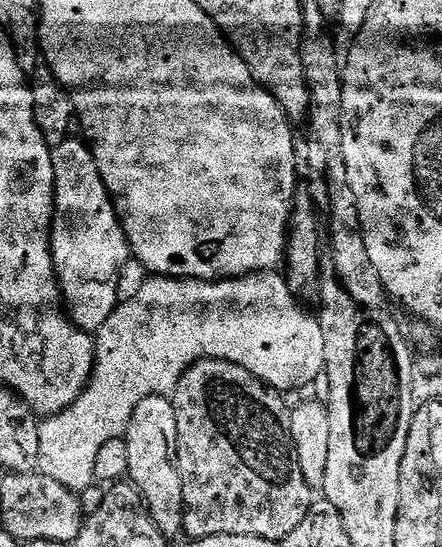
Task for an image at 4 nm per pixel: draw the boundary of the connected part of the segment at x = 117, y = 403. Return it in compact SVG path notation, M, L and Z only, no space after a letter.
M276 270L259 271L251 275L239 275L235 279L174 279L172 277L149 277L143 289L131 301L118 303L117 307L103 321L103 325L95 333L95 361L93 362L93 375L89 378L89 384L83 389L83 393L67 409L63 409L57 415L50 415L40 420L41 428L39 429L39 461L37 466L41 474L59 481L59 485L67 485L67 489L80 492L87 489L94 483L93 474L95 473L95 453L99 453L100 447L112 439L120 439L124 436L127 428L131 425L131 417L135 413L135 405L143 401L143 397L152 395L168 396L179 385L183 373L193 363L201 359L226 359L259 377L269 387L274 387L276 391L290 393L296 387L305 387L308 383L313 383L318 378L322 378L325 369L325 354L323 353L323 329L321 328L320 318L316 314L308 315L300 307L298 296L294 295L288 283L285 281L284 274Z

